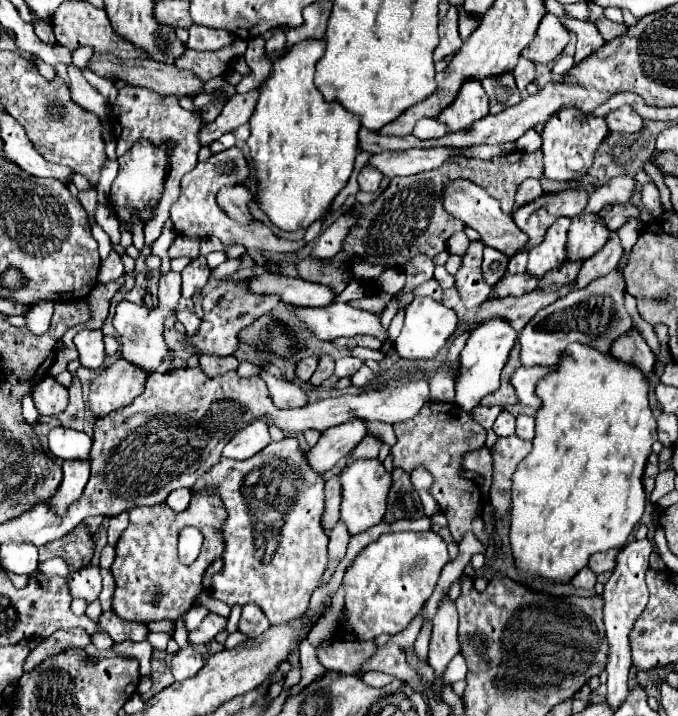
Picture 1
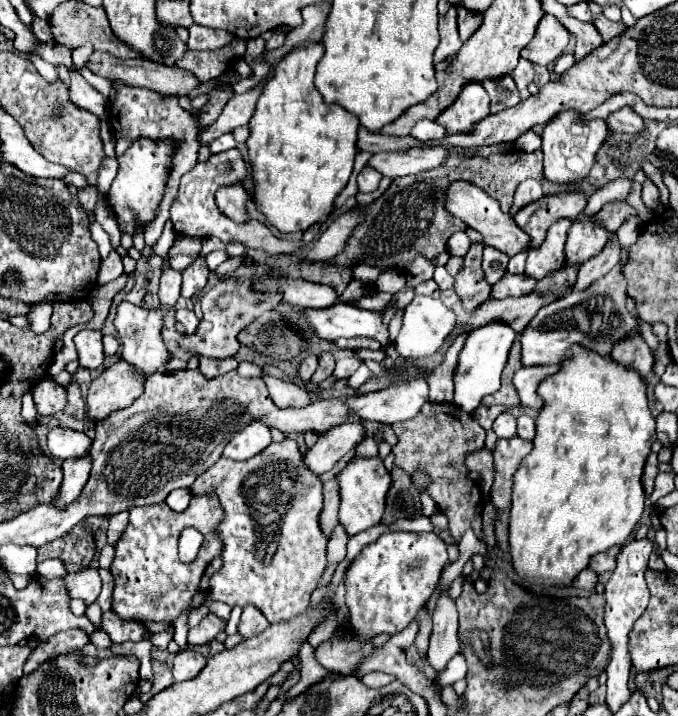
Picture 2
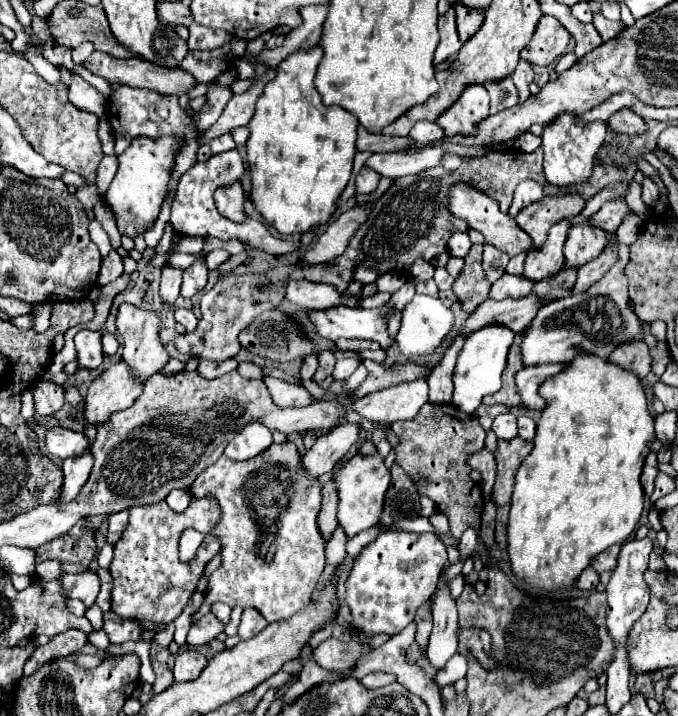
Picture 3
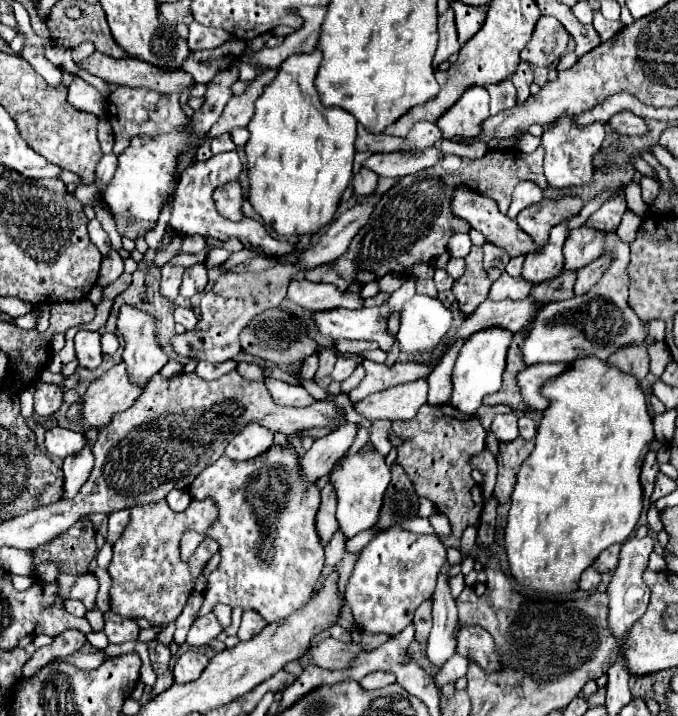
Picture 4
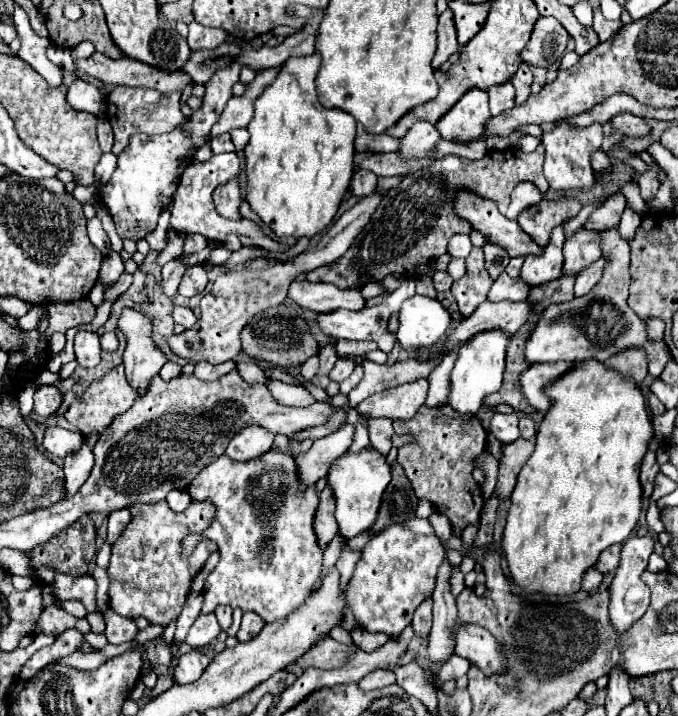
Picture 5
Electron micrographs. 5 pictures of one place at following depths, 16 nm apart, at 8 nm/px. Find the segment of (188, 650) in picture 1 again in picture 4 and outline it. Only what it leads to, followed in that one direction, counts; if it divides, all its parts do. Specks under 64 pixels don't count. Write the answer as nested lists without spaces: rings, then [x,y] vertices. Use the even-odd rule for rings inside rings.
[[[190,650],[182,656],[176,658],[176,666],[174,666],[174,680],[180,682],[180,684],[186,684],[186,682],[192,682],[192,680],[198,680],[200,674],[204,672],[204,668],[208,666],[208,656],[204,654],[198,654],[196,650]]]

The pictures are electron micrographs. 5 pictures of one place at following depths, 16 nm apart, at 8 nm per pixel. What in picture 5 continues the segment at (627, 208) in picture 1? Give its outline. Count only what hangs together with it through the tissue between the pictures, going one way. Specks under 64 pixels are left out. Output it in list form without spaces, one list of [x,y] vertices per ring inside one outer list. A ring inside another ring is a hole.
[[[620,192],[612,194],[598,210],[594,210],[588,216],[584,228],[600,232],[602,228],[610,228],[612,224],[618,224],[620,216],[622,216],[622,210],[624,210],[624,204],[626,204],[626,198]]]

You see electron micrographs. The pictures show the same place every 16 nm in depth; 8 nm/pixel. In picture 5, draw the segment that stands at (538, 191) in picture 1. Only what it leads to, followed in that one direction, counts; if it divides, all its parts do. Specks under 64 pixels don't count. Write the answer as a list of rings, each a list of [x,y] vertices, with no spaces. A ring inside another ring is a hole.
[[[518,184],[514,190],[512,190],[512,196],[510,196],[510,206],[508,210],[504,212],[504,216],[508,216],[510,220],[516,220],[518,214],[534,204],[538,204],[542,200],[542,194],[536,192],[534,184]]]

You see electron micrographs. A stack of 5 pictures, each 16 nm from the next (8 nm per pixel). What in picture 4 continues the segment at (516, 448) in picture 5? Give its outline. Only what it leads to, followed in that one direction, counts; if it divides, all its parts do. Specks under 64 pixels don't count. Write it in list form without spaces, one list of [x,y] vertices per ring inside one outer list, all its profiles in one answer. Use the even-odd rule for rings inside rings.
[[[516,438],[510,444],[500,444],[500,456],[498,456],[498,482],[494,488],[494,496],[498,502],[508,502],[512,488],[516,484],[516,472],[520,470],[520,464],[532,454],[534,440]]]

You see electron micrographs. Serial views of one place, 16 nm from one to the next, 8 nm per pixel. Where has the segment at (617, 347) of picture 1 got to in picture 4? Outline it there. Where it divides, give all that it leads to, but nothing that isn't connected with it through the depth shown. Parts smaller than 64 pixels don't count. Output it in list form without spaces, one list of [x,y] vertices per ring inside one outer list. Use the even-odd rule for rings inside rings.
[[[628,346],[612,354],[606,364],[616,366],[620,372],[632,374],[640,382],[648,374],[648,352],[644,346]]]

